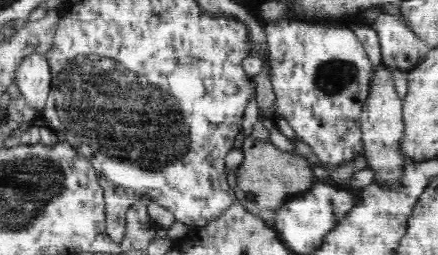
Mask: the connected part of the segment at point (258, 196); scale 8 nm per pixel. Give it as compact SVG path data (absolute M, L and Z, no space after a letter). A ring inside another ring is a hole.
M251 135L244 139L240 149L244 153L244 160L236 171L236 199L271 228L275 225L272 214L279 207L304 192L311 191L321 181L313 173L313 160L306 155L299 155L297 151L281 151L269 141L253 138Z

